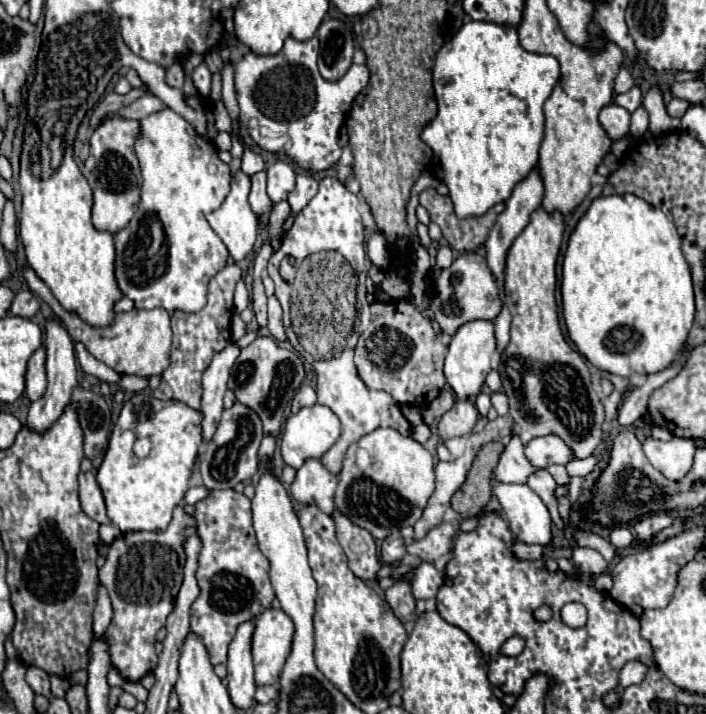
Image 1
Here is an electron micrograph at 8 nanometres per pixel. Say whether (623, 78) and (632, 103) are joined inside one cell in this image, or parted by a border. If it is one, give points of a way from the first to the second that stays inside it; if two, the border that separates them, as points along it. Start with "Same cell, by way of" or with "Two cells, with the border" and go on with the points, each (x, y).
Two cells, with the border (615, 94), (626, 93), (626, 91), (629, 91), (633, 86), (637, 85)

